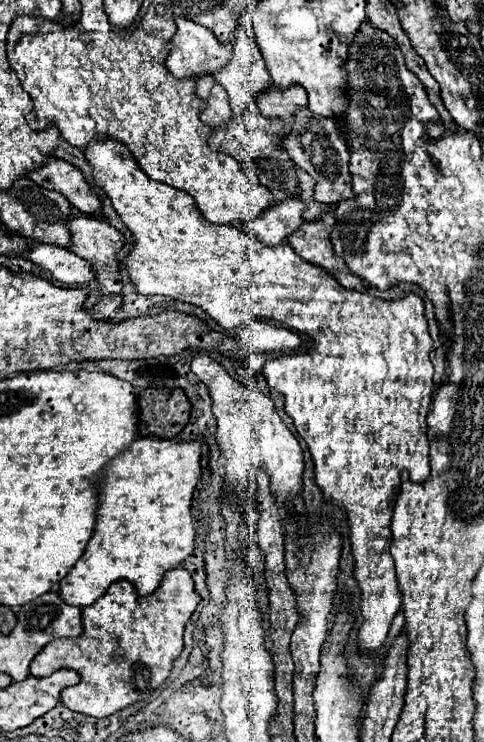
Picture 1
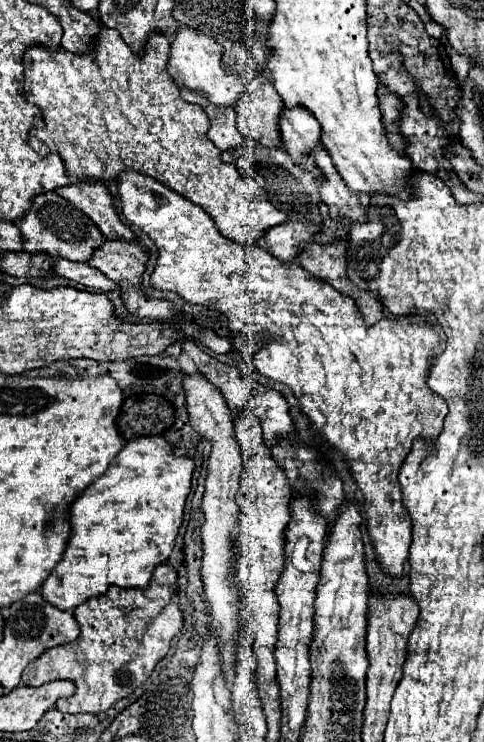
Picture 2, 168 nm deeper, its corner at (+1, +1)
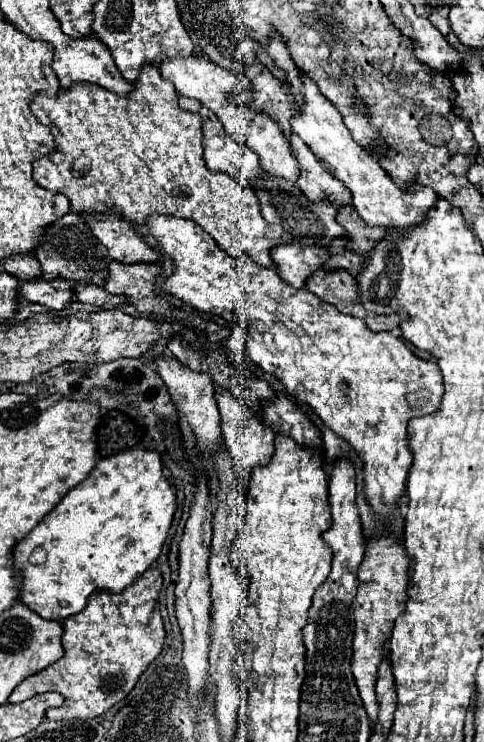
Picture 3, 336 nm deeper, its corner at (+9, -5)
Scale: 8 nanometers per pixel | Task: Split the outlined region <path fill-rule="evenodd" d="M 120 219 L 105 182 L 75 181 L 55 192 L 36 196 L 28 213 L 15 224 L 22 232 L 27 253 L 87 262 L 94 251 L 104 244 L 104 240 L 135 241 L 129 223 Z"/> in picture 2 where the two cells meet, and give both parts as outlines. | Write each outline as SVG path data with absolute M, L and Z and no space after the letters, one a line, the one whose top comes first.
M75 181L55 191L86 213L98 226L105 240L135 241L129 223L122 222L105 182Z
M55 192L36 196L28 213L15 224L22 232L27 253L46 254L51 258L87 262L105 240L98 226L86 213Z

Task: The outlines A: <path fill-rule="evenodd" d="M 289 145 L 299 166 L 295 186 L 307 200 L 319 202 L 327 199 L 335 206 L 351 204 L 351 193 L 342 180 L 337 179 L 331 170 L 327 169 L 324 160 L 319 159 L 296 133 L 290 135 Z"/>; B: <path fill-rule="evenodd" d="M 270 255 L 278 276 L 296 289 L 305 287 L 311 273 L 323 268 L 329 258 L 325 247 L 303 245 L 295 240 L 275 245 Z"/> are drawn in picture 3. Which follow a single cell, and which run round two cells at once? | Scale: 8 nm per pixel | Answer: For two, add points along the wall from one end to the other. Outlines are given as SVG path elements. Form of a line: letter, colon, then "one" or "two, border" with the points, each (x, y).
A: one
B: one

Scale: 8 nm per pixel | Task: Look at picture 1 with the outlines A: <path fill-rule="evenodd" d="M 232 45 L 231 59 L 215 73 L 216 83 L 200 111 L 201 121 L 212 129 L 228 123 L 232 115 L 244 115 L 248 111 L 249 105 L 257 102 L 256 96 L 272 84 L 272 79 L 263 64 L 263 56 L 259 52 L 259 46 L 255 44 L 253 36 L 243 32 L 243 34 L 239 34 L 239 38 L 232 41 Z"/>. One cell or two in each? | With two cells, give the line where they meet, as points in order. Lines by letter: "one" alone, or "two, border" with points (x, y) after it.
A: two, border (216, 83), (228, 95), (232, 114)

